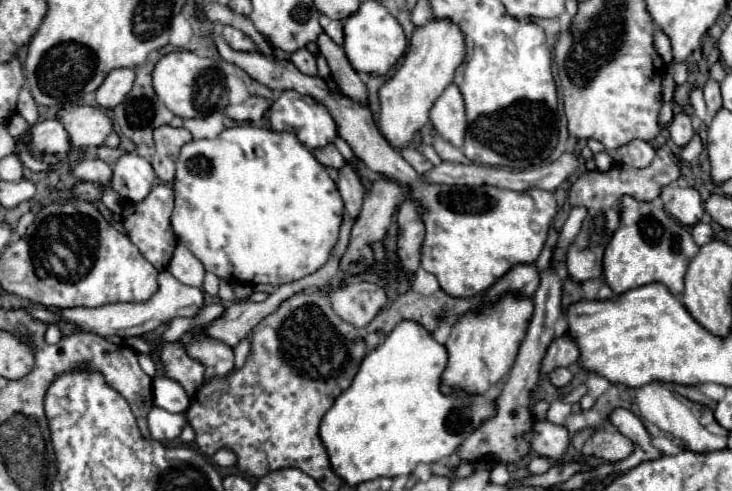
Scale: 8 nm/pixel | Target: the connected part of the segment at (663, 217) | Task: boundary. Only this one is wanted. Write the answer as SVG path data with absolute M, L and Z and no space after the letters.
M627 197L621 203L621 227L605 249L603 277L615 295L649 283L663 283L673 295L681 295L683 275L697 251L699 245L691 239L689 229L675 221L659 203L645 203Z

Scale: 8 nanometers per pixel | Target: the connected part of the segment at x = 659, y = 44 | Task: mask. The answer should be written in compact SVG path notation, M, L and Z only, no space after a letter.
M655 29L655 33L653 33L653 47L655 47L655 51L661 55L661 59L665 63L671 63L671 59L673 59L673 55L671 55L671 41L659 29Z

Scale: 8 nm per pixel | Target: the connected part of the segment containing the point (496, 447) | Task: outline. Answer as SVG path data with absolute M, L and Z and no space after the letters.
M549 267L547 271L541 273L541 285L533 295L533 305L535 305L535 313L533 319L529 323L529 331L527 337L521 343L519 355L515 359L515 365L509 373L509 379L501 391L501 395L497 397L497 415L495 419L489 419L487 423L483 423L483 427L479 427L477 431L473 431L469 435L469 439L463 441L463 445L459 447L459 457L465 461L479 461L487 455L497 455L505 465L509 463L517 463L521 461L527 453L529 453L529 443L525 439L525 433L531 431L533 427L533 417L531 417L531 403L533 403L533 387L539 381L539 373L541 371L541 361L545 357L547 347L553 341L553 325L555 321L561 317L561 287L563 281L557 275L555 267Z

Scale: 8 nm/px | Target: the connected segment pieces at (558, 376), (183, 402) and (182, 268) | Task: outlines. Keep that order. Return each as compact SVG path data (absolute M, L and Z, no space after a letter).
M557 367L549 373L549 379L555 387L565 387L573 379L573 373L571 373L569 367Z
M163 375L153 379L153 401L157 407L169 413L183 413L189 407L191 397L175 379Z
M183 243L177 245L167 271L175 279L179 279L181 283L187 283L187 285L193 285L193 287L201 287L203 285L205 269L203 269L201 261Z

